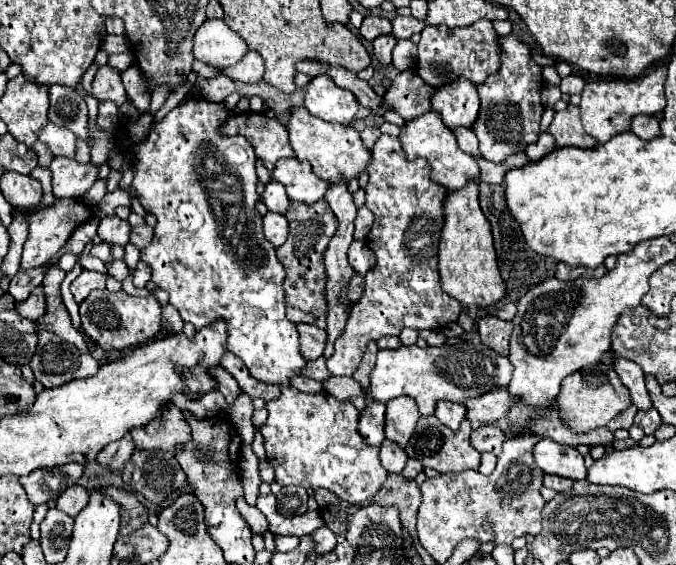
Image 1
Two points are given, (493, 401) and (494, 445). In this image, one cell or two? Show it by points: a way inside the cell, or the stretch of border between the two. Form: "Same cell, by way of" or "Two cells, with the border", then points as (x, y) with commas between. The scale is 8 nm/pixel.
Two cells, with the border (473, 431), (477, 430), (478, 428), (481, 428), (483, 425), (486, 424), (491, 424), (497, 426), (498, 428), (501, 428)

